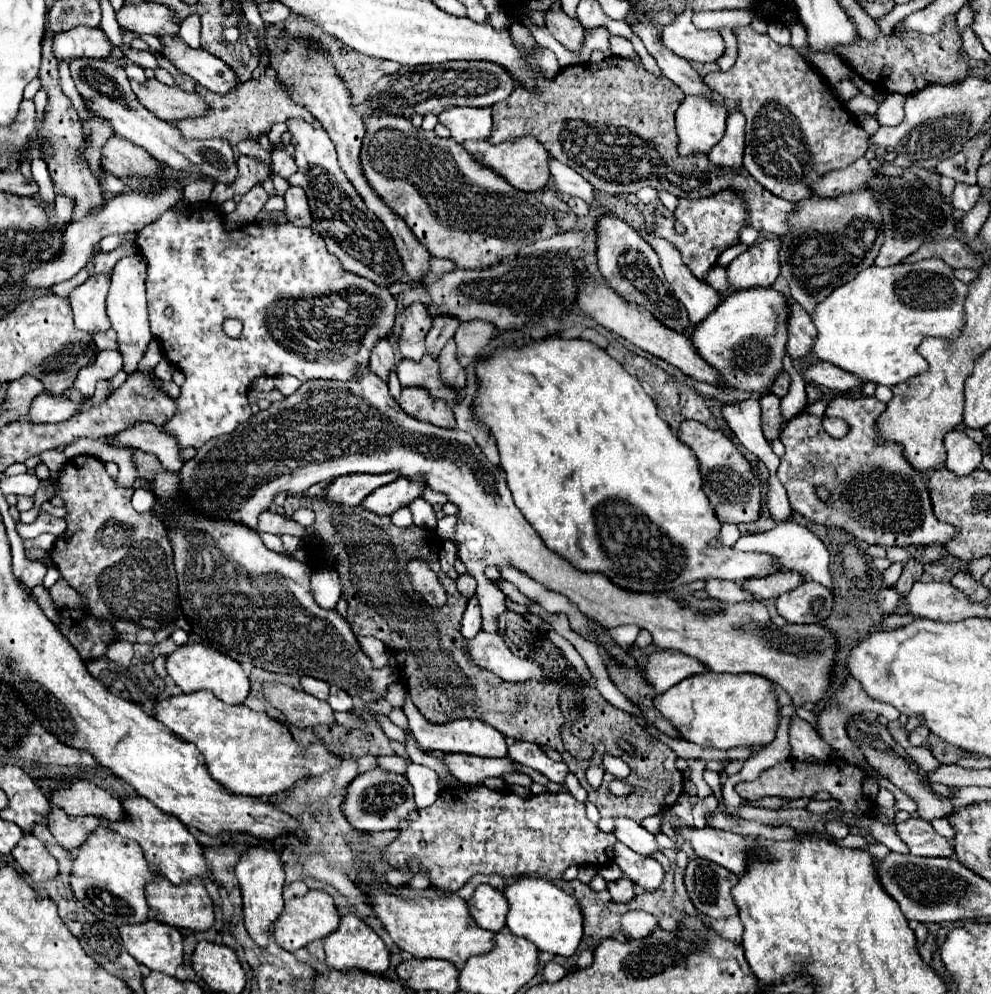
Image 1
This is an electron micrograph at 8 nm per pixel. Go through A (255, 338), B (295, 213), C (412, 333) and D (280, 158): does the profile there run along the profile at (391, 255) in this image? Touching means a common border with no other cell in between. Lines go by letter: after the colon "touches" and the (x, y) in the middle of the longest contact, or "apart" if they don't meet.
A: touches (341, 263)
B: touches (308, 201)
C: apart
D: touches (296, 168)

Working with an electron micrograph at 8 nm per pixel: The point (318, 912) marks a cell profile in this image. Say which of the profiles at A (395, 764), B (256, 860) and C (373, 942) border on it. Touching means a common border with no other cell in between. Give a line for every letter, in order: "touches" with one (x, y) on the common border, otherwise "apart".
A: apart
B: touches (279, 915)
C: touches (334, 930)

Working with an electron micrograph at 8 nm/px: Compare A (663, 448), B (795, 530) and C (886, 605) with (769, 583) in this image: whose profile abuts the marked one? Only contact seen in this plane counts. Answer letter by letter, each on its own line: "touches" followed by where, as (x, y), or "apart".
A: touches (758, 577)
B: touches (791, 571)
C: apart

